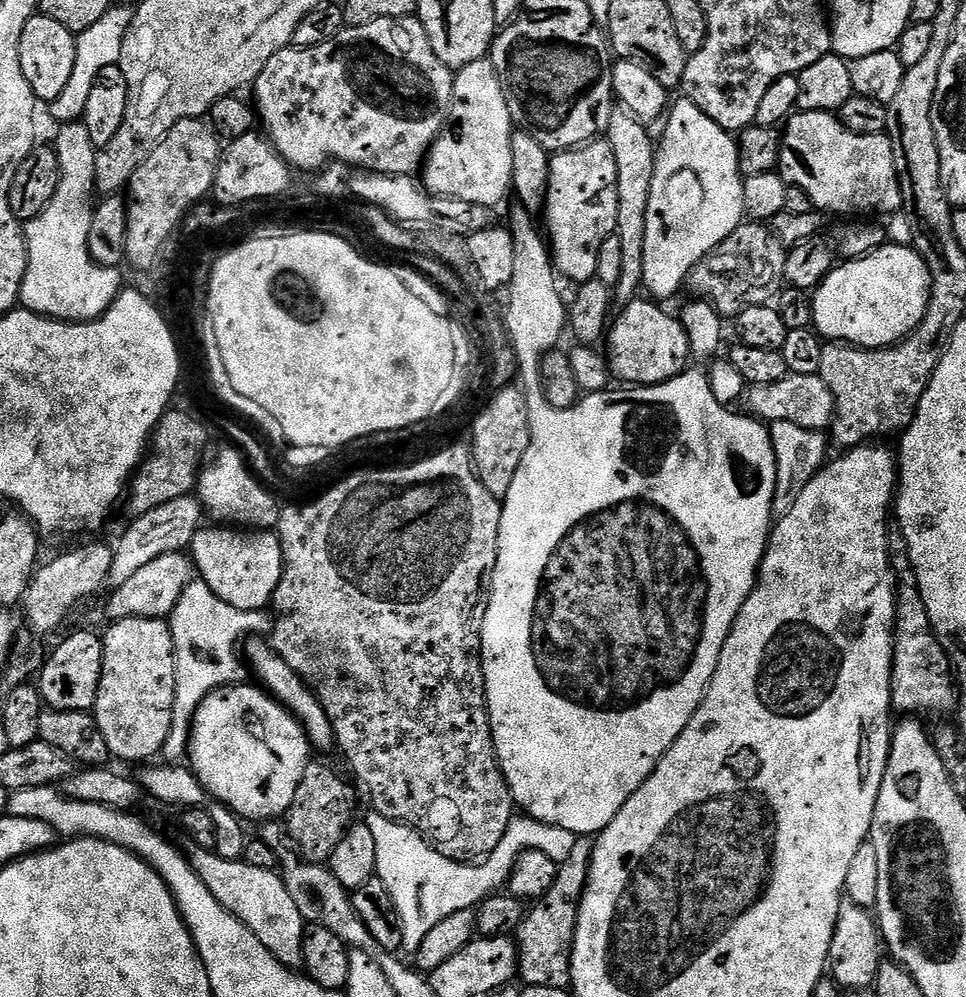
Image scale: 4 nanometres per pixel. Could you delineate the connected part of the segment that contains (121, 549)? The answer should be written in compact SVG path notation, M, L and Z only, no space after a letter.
M190 495L174 498L174 502L166 502L166 506L158 506L158 510L150 510L150 514L135 517L131 521L132 525L121 534L120 541L115 541L112 549L112 565L108 575L108 584L112 588L122 586L122 582L126 582L134 574L138 574L138 570L142 570L142 566L150 566L150 562L154 562L154 558L162 558L162 554L188 550L196 532L202 527L200 516L202 517L202 505L195 495Z

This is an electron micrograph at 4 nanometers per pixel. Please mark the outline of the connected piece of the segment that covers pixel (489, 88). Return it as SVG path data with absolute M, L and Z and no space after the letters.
M485 58L478 62L470 62L470 66L459 69L454 76L454 94L456 97L452 100L452 110L450 113L450 130L445 130L436 137L436 141L432 143L428 149L427 157L422 165L422 173L424 172L424 180L422 179L422 187L425 192L432 193L433 196L449 196L450 198L462 198L466 202L474 202L475 204L487 204L489 206L497 206L504 200L504 195L509 195L512 186L512 151L510 150L510 142L514 131L514 121L510 110L508 109L508 95L504 92L502 82L498 78L498 70L492 64L491 59Z

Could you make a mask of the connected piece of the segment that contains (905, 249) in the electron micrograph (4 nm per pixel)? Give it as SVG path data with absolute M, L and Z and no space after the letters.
M886 242L866 256L837 263L811 293L812 322L825 341L890 348L907 340L922 322L931 293L932 275L915 247Z

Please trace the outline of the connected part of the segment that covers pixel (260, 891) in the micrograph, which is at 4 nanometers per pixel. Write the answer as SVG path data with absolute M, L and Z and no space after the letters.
M189 838L184 842L184 857L190 862L194 874L198 874L202 882L206 882L206 890L210 890L210 894L214 894L214 898L218 898L218 902L222 902L222 906L226 906L226 910L234 914L234 918L241 920L252 931L254 938L262 942L264 949L275 960L293 970L303 969L302 946L306 925L294 898L290 898L290 890L286 890L283 875L270 868L250 866L242 858L220 858L216 852L201 848Z

